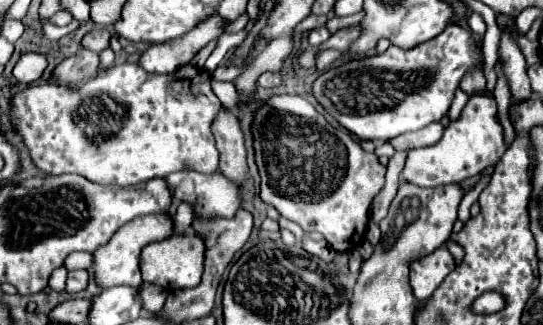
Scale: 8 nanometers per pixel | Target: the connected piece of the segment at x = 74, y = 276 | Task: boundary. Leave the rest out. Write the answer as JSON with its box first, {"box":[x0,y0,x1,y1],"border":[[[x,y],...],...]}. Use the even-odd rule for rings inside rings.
{"box":[66,271,88,293],"border":[[[70,271],[68,273],[68,285],[66,285],[66,291],[68,293],[78,293],[82,289],[86,289],[88,285],[88,275],[86,271]],[[84,273],[84,275],[82,275]]]}

